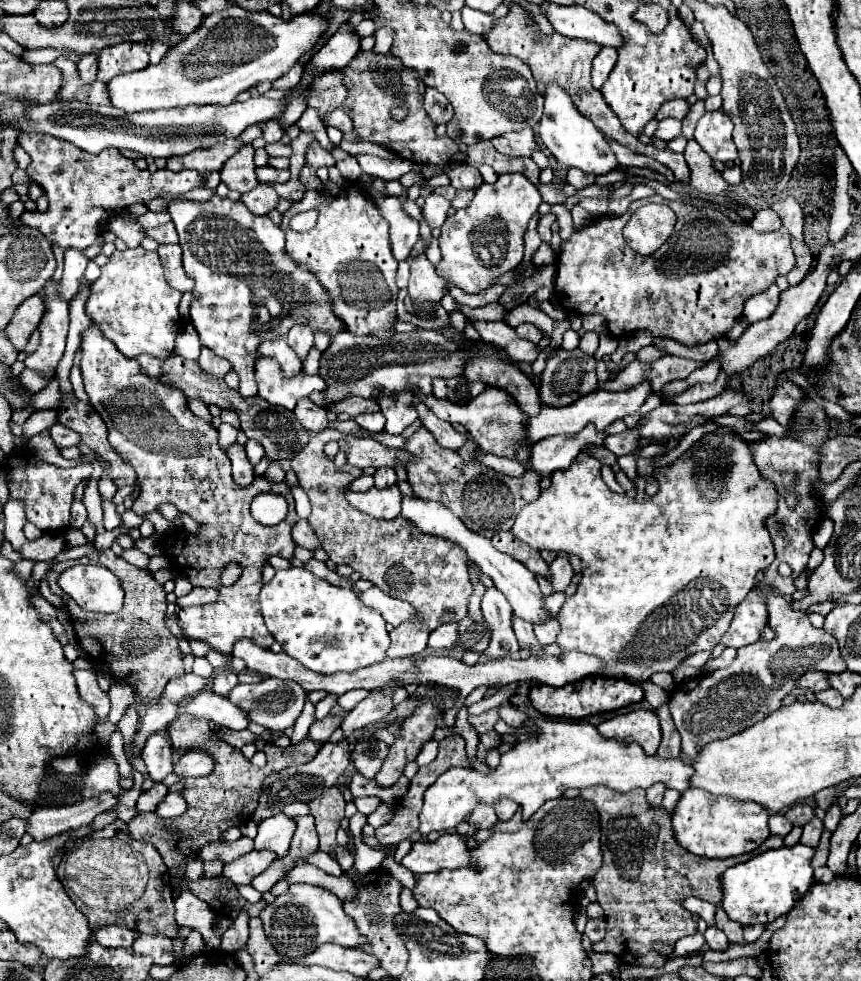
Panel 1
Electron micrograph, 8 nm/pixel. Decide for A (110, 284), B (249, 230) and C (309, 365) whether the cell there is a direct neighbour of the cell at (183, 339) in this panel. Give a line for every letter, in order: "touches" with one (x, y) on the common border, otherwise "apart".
A: touches (175, 338)
B: touches (196, 332)
C: apart

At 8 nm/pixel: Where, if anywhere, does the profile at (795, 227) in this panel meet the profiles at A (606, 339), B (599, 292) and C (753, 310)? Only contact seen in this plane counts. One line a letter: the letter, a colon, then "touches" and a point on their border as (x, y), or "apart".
A: apart
B: touches (787, 231)
C: apart

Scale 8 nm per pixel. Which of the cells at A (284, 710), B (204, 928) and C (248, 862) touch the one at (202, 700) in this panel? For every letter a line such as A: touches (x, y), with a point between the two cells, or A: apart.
A: touches (239, 708)
B: apart
C: apart

